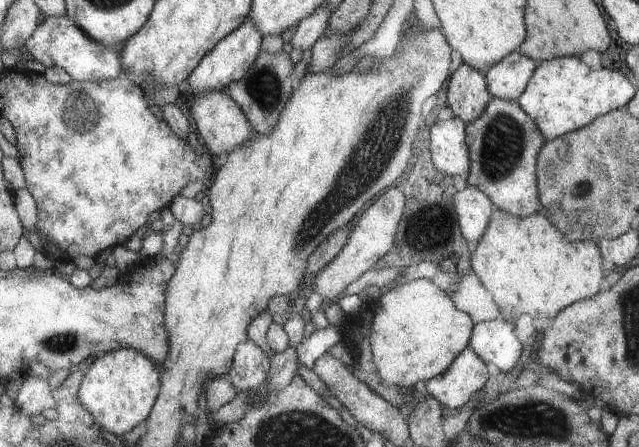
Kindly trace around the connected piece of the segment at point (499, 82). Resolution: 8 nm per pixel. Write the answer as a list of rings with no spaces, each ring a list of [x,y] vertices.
[[[517,50],[510,52],[484,74],[492,99],[516,101],[517,97],[525,91],[525,85],[534,68],[536,68],[534,60],[523,56]]]

